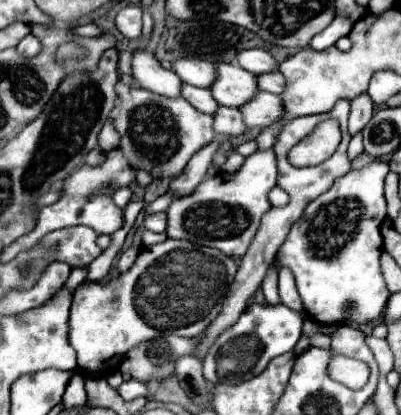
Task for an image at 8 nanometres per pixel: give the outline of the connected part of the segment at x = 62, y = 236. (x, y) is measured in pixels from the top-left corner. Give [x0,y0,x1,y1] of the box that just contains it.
[16,225,102,289]

